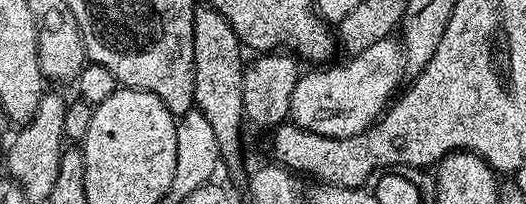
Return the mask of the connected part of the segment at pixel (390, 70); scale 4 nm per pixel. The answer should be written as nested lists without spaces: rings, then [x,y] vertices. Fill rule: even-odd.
[[[390,36],[370,44],[360,54],[348,57],[344,66],[328,65],[326,68],[308,69],[311,70],[308,74],[307,71],[300,73],[291,96],[290,121],[303,130],[321,136],[357,136],[384,111],[385,103],[392,97],[391,89],[395,86],[399,70],[401,74],[404,58],[400,43]]]

